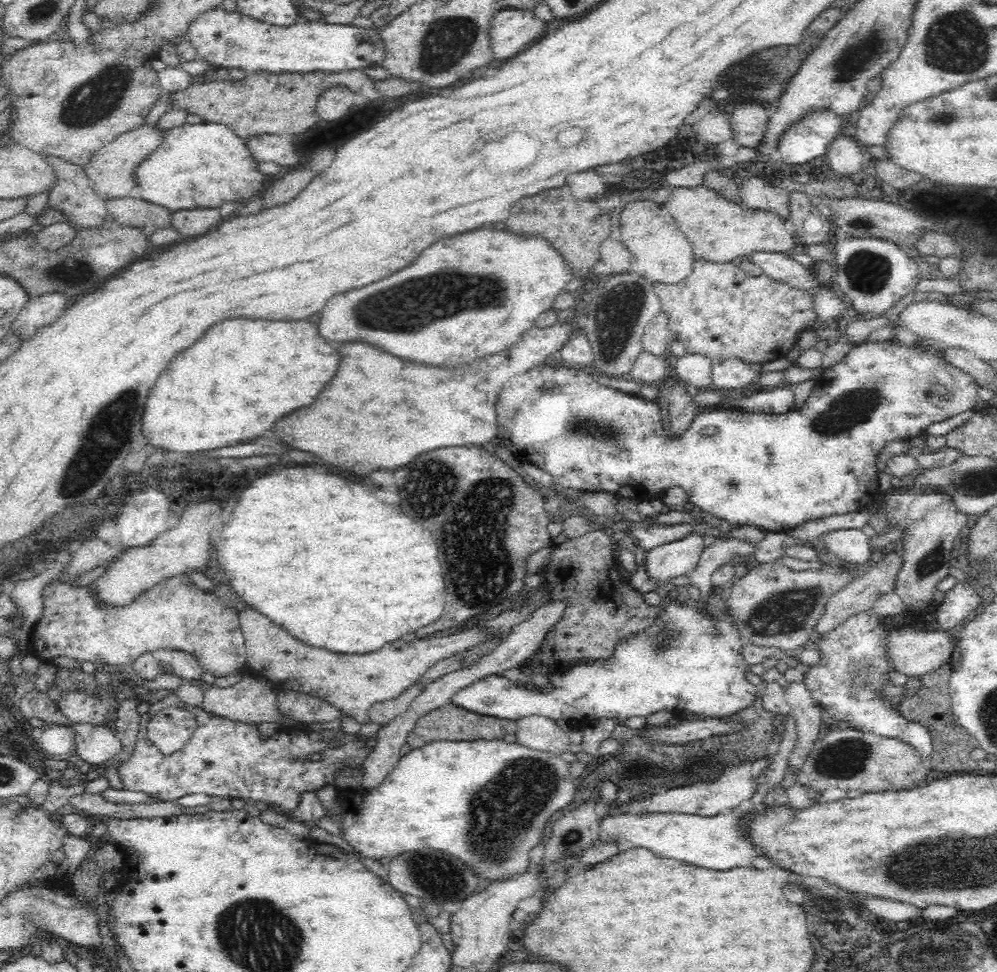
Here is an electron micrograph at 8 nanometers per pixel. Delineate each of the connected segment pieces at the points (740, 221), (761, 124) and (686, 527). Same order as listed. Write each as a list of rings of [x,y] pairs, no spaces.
[[[706,185],[694,188],[673,188],[662,208],[678,223],[682,234],[690,243],[697,259],[714,264],[746,258],[753,252],[784,253],[792,250],[797,240],[785,229],[785,219],[774,212],[760,212],[741,206],[739,202],[725,200],[718,191]]]
[[[740,106],[734,110],[732,118],[728,118],[732,131],[732,139],[738,146],[757,148],[766,136],[768,116],[760,106]]]
[[[642,519],[629,525],[632,530],[638,548],[644,552],[650,552],[652,548],[662,546],[662,544],[681,539],[684,535],[695,531],[695,527],[688,523],[678,523],[675,525],[656,524],[652,519]]]

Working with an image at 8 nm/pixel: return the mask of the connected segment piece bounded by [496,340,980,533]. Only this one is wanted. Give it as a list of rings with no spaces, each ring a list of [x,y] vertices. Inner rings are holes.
[[[864,341],[856,344],[850,352],[835,366],[826,369],[818,379],[812,394],[808,396],[807,404],[803,408],[795,409],[784,414],[746,414],[742,412],[718,411],[716,408],[702,408],[692,421],[691,428],[678,439],[664,432],[662,415],[659,404],[654,400],[645,400],[636,395],[628,395],[612,388],[600,385],[594,379],[588,379],[588,371],[574,366],[550,366],[530,368],[529,372],[520,372],[504,384],[504,390],[498,400],[498,440],[500,445],[509,448],[518,461],[530,461],[536,468],[544,470],[552,478],[557,488],[568,487],[576,491],[600,492],[606,491],[632,501],[648,501],[664,495],[670,486],[680,486],[689,496],[689,501],[696,506],[696,510],[708,512],[735,526],[756,526],[766,532],[785,532],[802,523],[819,520],[832,515],[844,515],[859,512],[867,508],[876,500],[878,492],[878,472],[876,455],[888,442],[894,440],[911,440],[925,435],[926,429],[933,423],[969,411],[976,406],[980,399],[976,383],[964,373],[944,363],[940,359],[938,349],[921,350],[921,348],[906,348],[898,346],[893,341]],[[705,427],[715,427],[717,431],[712,436],[702,433]]]

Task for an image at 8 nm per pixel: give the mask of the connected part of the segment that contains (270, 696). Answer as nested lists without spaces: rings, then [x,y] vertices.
[[[244,674],[244,678],[241,678],[240,681],[233,686],[226,688],[221,688],[214,684],[208,686],[208,690],[203,694],[201,707],[206,714],[214,718],[225,718],[232,722],[241,722],[242,724],[250,725],[264,724],[264,722],[279,722],[284,725],[300,727],[298,722],[285,720],[285,718],[281,718],[281,714],[277,713],[275,694],[272,692],[270,684],[267,684],[266,681],[262,684],[262,682],[258,682],[256,678],[252,678],[252,676],[248,676],[248,674]]]

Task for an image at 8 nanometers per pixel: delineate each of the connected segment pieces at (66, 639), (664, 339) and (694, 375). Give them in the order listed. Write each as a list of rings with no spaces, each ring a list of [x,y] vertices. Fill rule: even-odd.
[[[185,573],[162,579],[125,605],[106,603],[92,584],[76,586],[74,579],[51,581],[40,596],[42,610],[29,634],[26,652],[41,662],[132,666],[140,656],[168,648],[194,656],[214,676],[245,668],[245,644],[236,610],[220,604],[213,592],[202,591]]]
[[[660,311],[644,327],[641,336],[641,352],[654,354],[654,357],[664,357],[669,352],[670,336],[668,319],[666,314]]]
[[[685,354],[676,362],[676,376],[682,386],[691,389],[694,393],[712,384],[713,364],[698,354]]]

